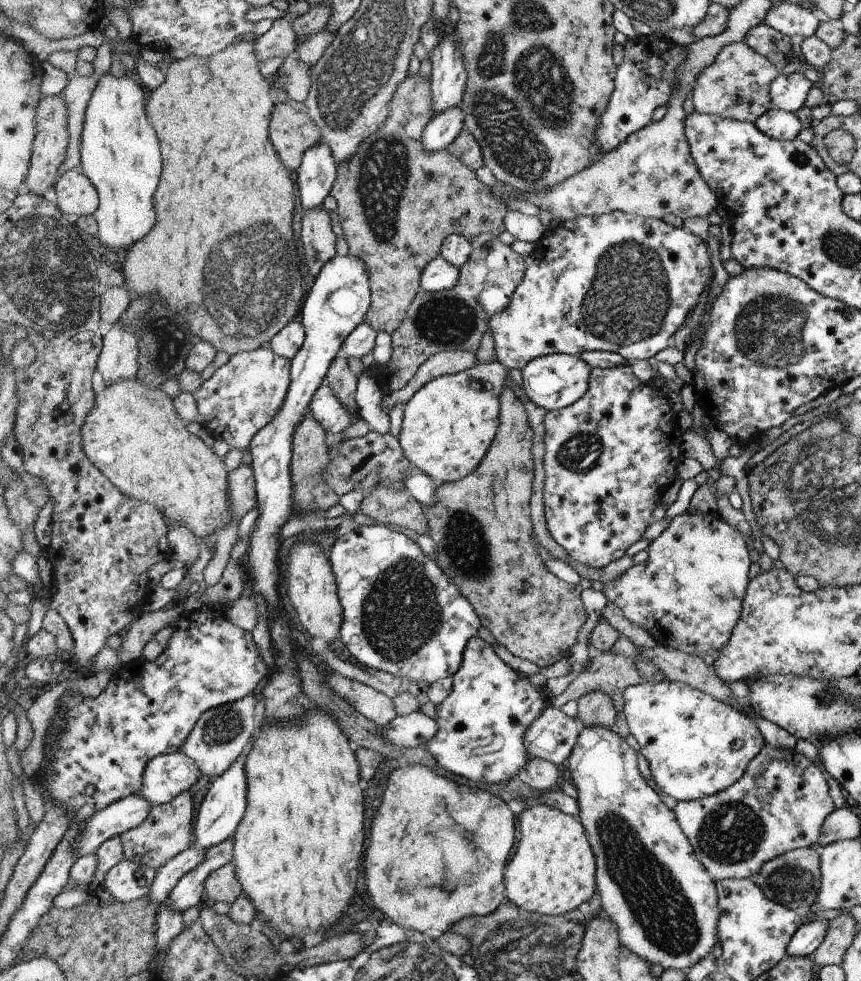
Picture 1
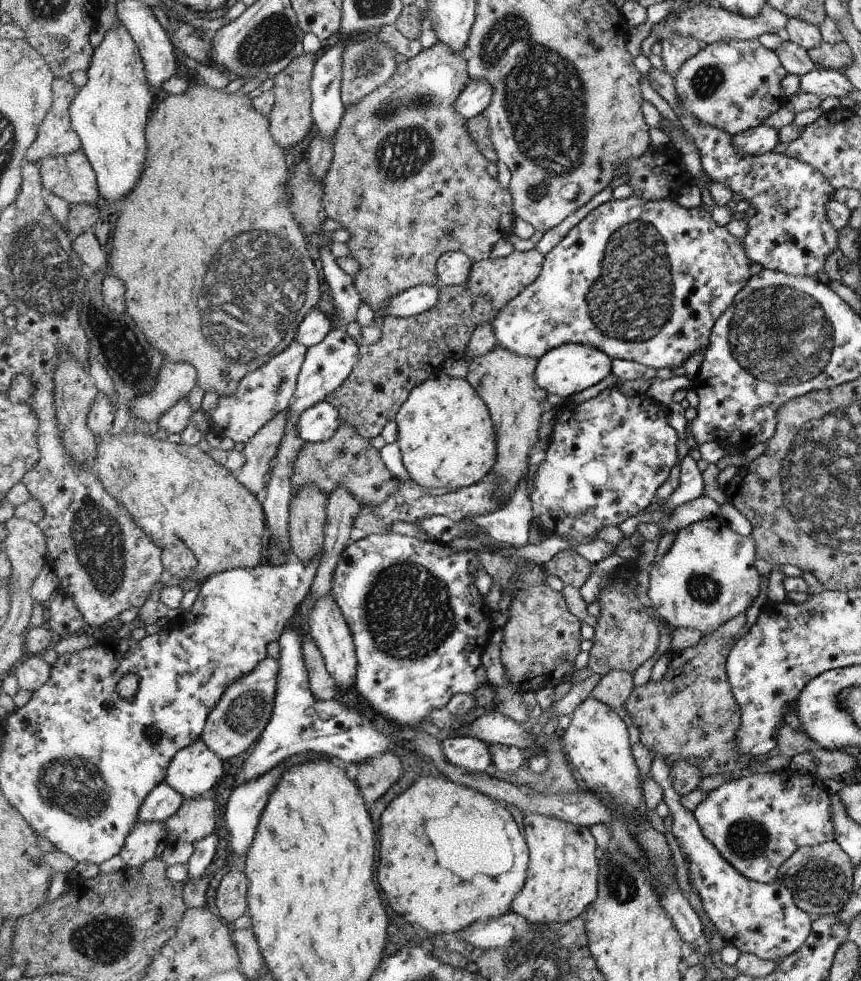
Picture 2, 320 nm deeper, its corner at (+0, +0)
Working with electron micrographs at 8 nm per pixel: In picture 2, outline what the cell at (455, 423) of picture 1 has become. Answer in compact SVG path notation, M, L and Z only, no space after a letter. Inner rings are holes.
M444 372L438 378L416 386L394 416L398 444L409 479L422 488L442 488L446 491L466 489L489 476L497 463L497 432L493 418L476 388L466 378L452 378Z

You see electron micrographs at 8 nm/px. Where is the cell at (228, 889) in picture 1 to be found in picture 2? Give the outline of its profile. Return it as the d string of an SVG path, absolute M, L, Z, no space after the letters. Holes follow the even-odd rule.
M230 871L223 876L216 894L216 907L226 922L235 920L247 913L248 880L244 871Z

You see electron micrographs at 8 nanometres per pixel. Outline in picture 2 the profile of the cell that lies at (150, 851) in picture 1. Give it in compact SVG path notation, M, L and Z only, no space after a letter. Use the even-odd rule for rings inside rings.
M202 797L187 799L180 812L164 824L171 840L196 844L214 833L214 801Z

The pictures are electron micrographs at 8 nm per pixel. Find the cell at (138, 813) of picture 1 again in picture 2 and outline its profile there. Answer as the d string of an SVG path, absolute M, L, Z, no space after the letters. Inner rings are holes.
M165 782L154 788L153 794L146 798L146 803L142 806L140 822L166 823L180 812L186 800L178 790L174 790L168 782Z

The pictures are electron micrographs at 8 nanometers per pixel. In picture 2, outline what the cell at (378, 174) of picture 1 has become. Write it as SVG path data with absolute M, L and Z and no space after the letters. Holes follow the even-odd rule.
M438 42L432 48L423 49L416 57L402 62L398 72L386 84L363 98L362 102L345 108L344 116L340 122L338 132L333 140L333 158L331 166L323 180L325 188L324 208L327 216L341 224L344 230L350 233L346 242L350 257L359 263L358 272L354 274L353 282L361 301L368 304L374 312L374 318L386 314L390 300L402 292L413 289L422 284L439 285L437 276L437 262L450 251L461 251L468 255L472 262L481 262L490 258L494 245L503 237L508 238L513 233L516 217L512 214L513 194L510 190L502 188L496 178L486 172L488 159L481 154L480 148L470 135L467 120L462 118L456 110L457 99L465 91L470 82L468 72L468 59L466 48L462 52L450 50L444 42Z

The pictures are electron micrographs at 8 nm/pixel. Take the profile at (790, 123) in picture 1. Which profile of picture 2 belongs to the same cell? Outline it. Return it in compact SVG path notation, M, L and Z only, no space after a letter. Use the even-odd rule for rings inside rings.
M761 125L732 136L732 144L736 146L736 150L742 150L742 154L759 156L773 152L780 142L778 131L776 128Z

